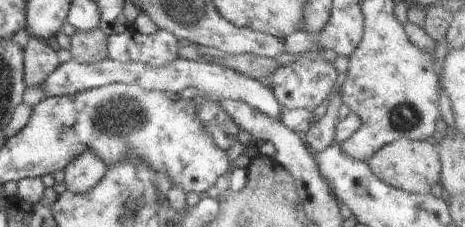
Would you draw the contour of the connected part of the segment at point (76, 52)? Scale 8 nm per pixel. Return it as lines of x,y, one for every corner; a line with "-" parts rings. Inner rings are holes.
98,28
76,31
70,37
69,52
78,63
97,64
108,58
106,36

